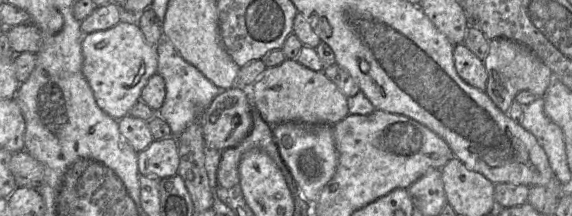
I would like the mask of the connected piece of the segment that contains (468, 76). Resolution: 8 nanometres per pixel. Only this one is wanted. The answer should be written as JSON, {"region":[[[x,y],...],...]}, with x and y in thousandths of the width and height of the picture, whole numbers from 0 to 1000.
{"region":[[[811,199],[792,231],[794,310],[808,370],[836,417],[846,421],[851,343],[844,287]]]}

